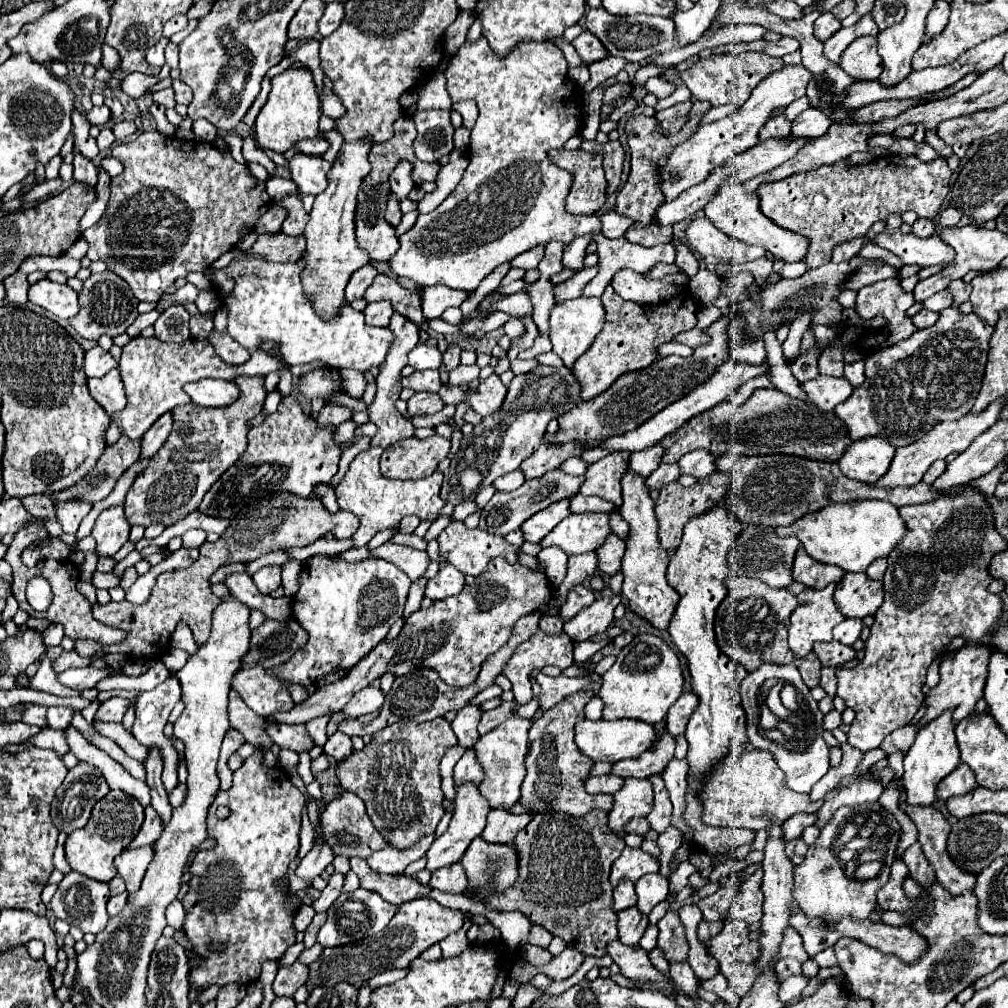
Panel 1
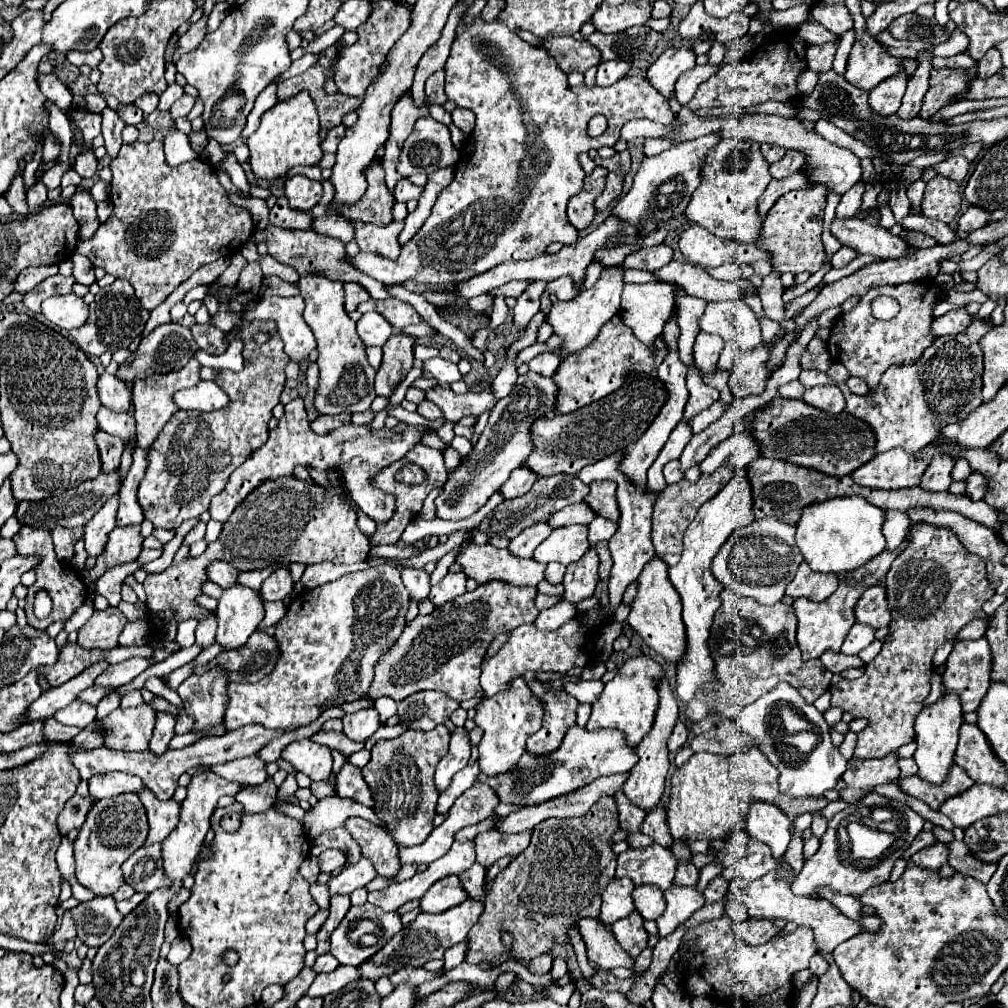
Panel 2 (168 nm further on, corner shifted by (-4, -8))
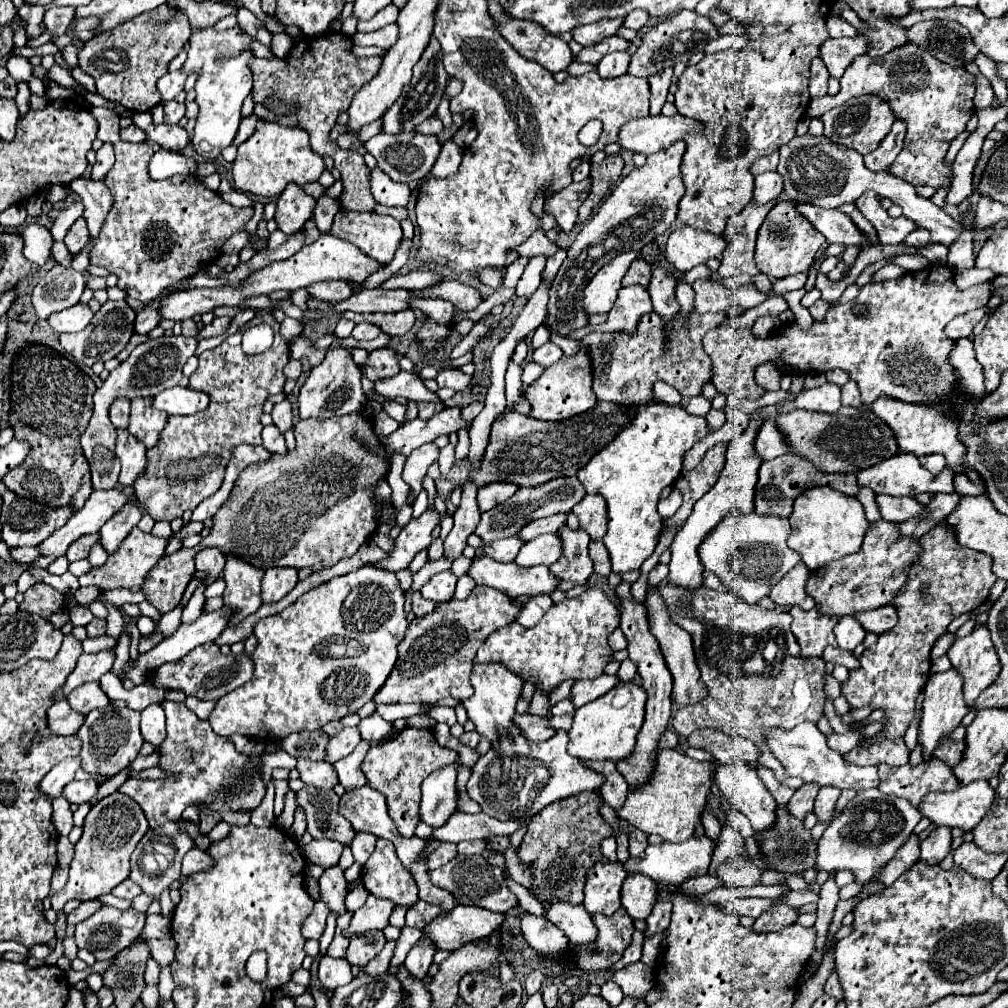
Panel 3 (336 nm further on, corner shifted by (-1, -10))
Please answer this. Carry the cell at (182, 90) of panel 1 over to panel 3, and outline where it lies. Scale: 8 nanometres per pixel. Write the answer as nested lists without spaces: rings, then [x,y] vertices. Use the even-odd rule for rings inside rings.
[[[172,101],[172,103],[166,103],[164,105],[164,123],[178,123],[182,117],[186,115],[186,105],[184,103],[178,103],[178,101]]]

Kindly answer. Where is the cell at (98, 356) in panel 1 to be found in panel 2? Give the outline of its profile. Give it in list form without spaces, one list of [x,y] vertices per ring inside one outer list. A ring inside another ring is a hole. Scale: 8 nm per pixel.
[[[101,373],[99,375],[99,397],[103,407],[115,411],[115,413],[129,413],[131,409],[131,391],[125,383],[117,381],[115,375]]]

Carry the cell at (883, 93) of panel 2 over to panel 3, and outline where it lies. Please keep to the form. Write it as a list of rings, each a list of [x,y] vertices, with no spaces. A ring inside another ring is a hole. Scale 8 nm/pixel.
[[[868,95],[868,97],[850,99],[848,103],[834,107],[832,111],[824,113],[820,119],[824,123],[824,135],[826,137],[834,139],[836,143],[844,143],[846,147],[858,151],[860,155],[868,155],[878,147],[880,139],[884,139],[884,135],[888,135],[896,115],[882,97]]]

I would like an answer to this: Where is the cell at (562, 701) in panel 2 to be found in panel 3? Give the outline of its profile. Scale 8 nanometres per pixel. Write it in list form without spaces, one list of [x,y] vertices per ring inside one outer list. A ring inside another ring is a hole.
[[[550,713],[546,717],[538,717],[538,715],[516,715],[516,723],[520,721],[520,727],[524,727],[524,737],[528,741],[548,741],[556,729],[552,729],[548,725],[550,721]]]

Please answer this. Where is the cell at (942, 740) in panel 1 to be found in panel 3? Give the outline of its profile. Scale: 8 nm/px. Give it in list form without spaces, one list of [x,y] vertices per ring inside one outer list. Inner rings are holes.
[[[956,671],[946,673],[934,673],[924,687],[924,701],[922,701],[922,713],[918,723],[918,741],[922,745],[922,759],[928,763],[934,757],[934,749],[942,743],[944,737],[948,737],[962,721],[962,717],[968,713],[968,707],[962,699],[962,679],[956,675]]]

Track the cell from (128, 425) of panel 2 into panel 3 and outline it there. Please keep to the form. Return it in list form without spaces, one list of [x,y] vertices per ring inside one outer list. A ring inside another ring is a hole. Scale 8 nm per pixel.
[[[118,429],[116,437],[116,455],[122,461],[120,485],[132,485],[134,479],[144,471],[146,465],[146,447],[140,443],[128,429]]]

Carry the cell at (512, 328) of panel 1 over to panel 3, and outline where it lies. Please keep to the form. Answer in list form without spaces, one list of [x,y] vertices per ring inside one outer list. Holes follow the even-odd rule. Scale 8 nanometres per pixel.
[[[538,255],[538,257],[532,257],[528,267],[524,269],[524,275],[520,277],[518,285],[516,285],[516,297],[530,297],[542,283],[542,269],[544,269],[544,263],[546,263],[546,257]]]

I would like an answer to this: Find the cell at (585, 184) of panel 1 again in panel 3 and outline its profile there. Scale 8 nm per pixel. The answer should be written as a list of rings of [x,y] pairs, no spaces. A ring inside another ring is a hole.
[[[584,179],[580,183],[570,183],[568,189],[548,197],[546,211],[550,211],[556,217],[558,227],[562,231],[568,233],[574,229],[574,225],[578,221],[578,209],[582,205],[582,201],[588,197],[590,187],[592,187],[592,179]]]

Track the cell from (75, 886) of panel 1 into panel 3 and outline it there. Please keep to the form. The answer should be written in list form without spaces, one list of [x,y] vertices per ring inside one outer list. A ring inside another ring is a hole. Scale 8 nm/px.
[[[100,907],[92,917],[76,925],[76,945],[88,949],[96,961],[108,961],[116,951],[124,949],[142,933],[146,915],[132,909],[120,911],[114,907]]]

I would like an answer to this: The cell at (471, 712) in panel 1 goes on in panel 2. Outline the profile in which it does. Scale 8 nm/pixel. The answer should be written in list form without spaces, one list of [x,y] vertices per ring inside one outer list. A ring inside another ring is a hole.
[[[459,727],[453,735],[451,735],[451,745],[449,745],[449,753],[439,761],[437,771],[435,771],[435,789],[437,793],[443,793],[449,785],[451,779],[457,771],[461,771],[467,761],[471,757],[471,745],[469,745],[469,733],[465,727]]]

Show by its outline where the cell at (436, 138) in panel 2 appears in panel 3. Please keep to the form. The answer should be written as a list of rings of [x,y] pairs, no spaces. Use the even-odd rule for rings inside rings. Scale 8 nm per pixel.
[[[378,133],[372,139],[366,141],[368,143],[368,153],[372,153],[378,161],[378,167],[388,173],[392,177],[392,181],[402,181],[402,183],[410,183],[410,181],[420,181],[428,175],[428,171],[432,169],[432,165],[436,163],[438,155],[440,155],[440,141],[436,135],[422,135],[422,133],[402,133],[402,135],[384,135]]]

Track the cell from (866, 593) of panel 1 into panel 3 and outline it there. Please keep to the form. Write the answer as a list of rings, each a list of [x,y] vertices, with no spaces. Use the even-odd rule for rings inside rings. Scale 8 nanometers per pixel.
[[[884,605],[884,607],[872,609],[872,611],[858,611],[858,613],[854,613],[854,619],[858,619],[858,623],[866,631],[882,635],[896,625],[898,615],[896,615],[896,609],[892,605]]]

